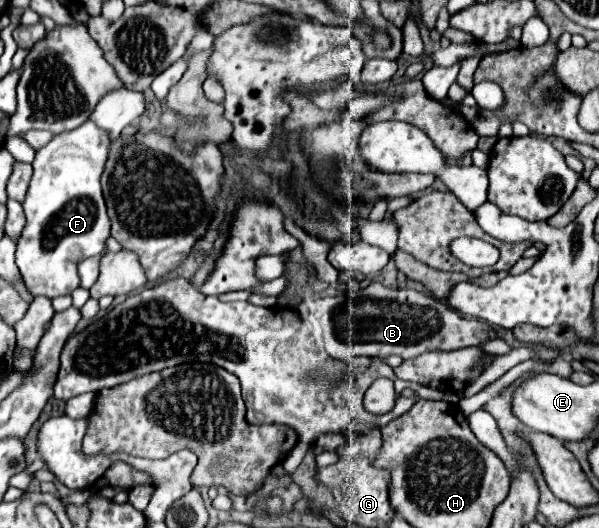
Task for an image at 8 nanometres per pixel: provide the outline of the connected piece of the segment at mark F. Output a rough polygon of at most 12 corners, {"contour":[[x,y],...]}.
{"contour":[[88,120],[36,150],[16,266],[72,294],[110,236],[108,134]]}

